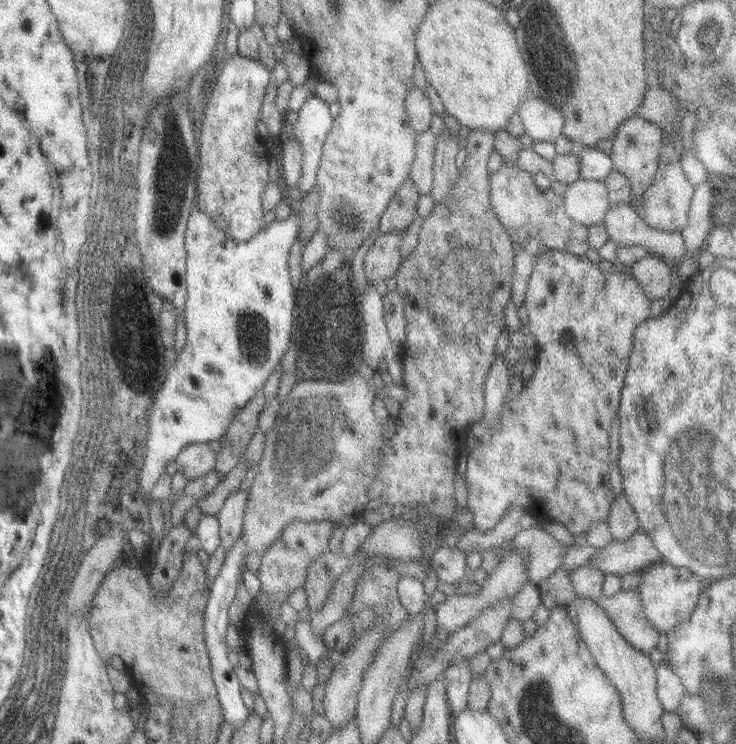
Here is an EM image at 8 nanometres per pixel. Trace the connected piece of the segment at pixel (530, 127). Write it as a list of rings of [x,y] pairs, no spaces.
[[[529,94],[517,105],[516,114],[523,126],[523,134],[533,143],[554,143],[562,135],[561,111],[542,98]]]

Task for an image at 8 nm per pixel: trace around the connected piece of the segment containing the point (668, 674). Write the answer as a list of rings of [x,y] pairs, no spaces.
[[[665,662],[656,666],[656,697],[665,712],[675,713],[683,696],[683,685],[679,677],[671,671]]]

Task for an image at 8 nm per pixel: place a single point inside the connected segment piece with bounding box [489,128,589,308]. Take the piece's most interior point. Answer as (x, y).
(535, 220)

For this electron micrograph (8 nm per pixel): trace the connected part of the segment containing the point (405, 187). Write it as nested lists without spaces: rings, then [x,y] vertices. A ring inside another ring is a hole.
[[[409,178],[403,180],[395,190],[389,204],[379,219],[378,232],[404,234],[416,216],[416,204],[419,194]]]

